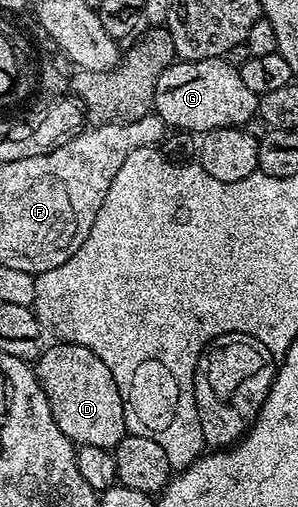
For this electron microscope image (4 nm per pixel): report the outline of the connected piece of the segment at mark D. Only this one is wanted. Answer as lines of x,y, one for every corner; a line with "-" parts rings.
54,342
51,348
50,345
43,347
42,355
36,361
36,375
48,398
52,418
56,418
56,426
60,426
62,433
75,445
87,444
112,450
128,435
128,422
124,418
124,406
116,378
112,378
112,370
108,370
108,366
104,366
104,362
92,350
79,344

